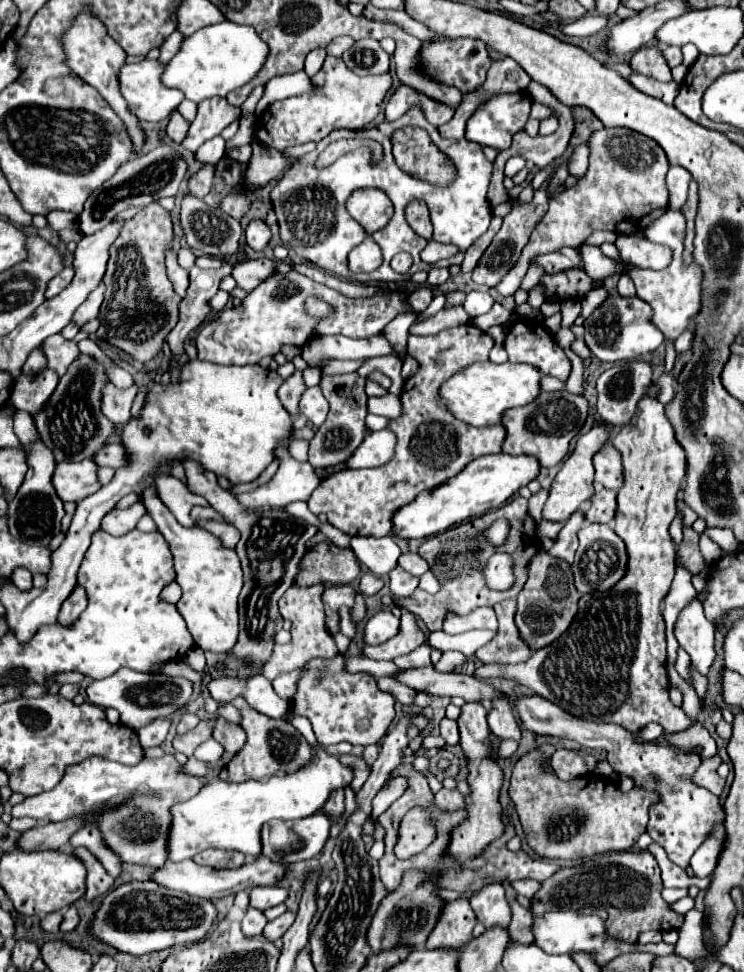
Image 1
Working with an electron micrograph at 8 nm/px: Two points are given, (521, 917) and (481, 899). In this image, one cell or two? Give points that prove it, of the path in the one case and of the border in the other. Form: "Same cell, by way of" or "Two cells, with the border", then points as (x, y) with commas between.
Two cells, with the border (502, 883), (505, 888), (505, 897), (507, 900), (507, 905), (510, 905), (511, 910), (511, 920), (508, 928)

